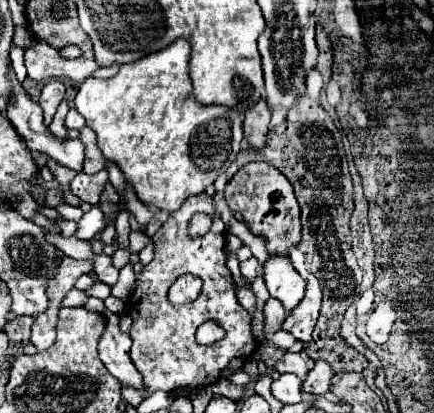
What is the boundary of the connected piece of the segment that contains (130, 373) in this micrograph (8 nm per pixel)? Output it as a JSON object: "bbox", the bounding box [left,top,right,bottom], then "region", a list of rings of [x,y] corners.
{"bbox":[98,311,146,397],"region":[[[104,311],[106,317],[106,331],[100,339],[98,351],[100,351],[100,359],[104,361],[106,369],[122,383],[128,385],[132,389],[136,389],[142,397],[146,397],[146,387],[142,381],[142,375],[138,373],[138,369],[134,367],[134,363],[130,361],[130,335],[122,333],[118,329],[118,315]]]}

